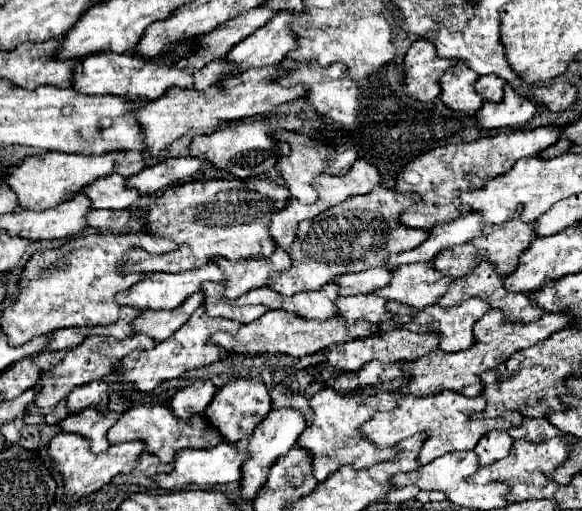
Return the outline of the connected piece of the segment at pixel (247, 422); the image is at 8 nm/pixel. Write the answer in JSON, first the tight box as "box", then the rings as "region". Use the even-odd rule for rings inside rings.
{"box":[204,380,270,444],"region":[[[232,380],[228,386],[216,392],[214,400],[204,410],[204,416],[212,426],[218,426],[218,434],[222,434],[224,442],[236,444],[238,440],[248,438],[270,410],[270,394],[260,380]]]}

